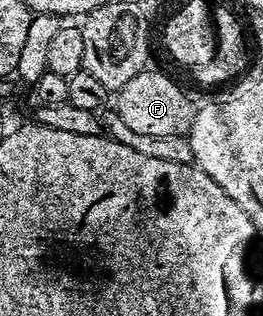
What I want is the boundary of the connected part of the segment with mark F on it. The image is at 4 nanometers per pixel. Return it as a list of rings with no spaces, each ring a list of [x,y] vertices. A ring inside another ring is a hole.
[[[147,68],[139,72],[139,76],[127,80],[127,84],[116,91],[117,114],[121,117],[122,124],[141,138],[177,138],[180,134],[181,137],[188,135],[195,105],[181,91],[179,83],[172,82],[163,71],[153,69]]]

